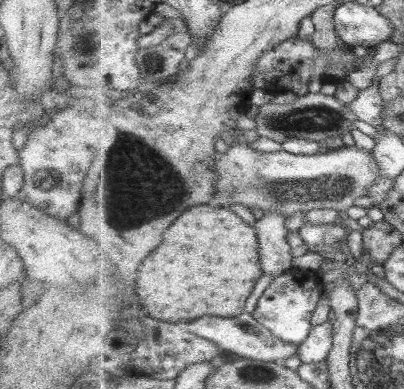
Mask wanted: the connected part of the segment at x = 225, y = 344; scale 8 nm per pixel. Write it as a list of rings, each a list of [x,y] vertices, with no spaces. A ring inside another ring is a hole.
[[[242,313],[235,317],[203,316],[189,322],[189,331],[196,336],[210,340],[225,354],[233,352],[242,359],[254,359],[270,363],[282,363],[290,356],[297,356],[299,347],[295,344],[284,342],[281,338],[274,336],[268,328],[258,322],[253,313]]]

